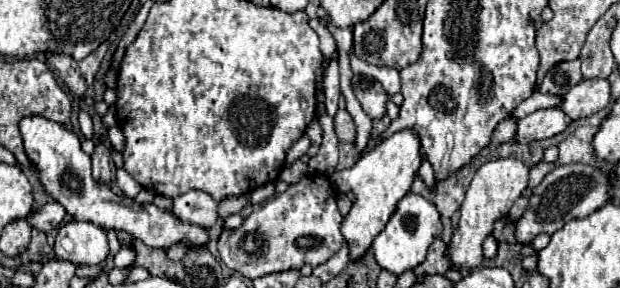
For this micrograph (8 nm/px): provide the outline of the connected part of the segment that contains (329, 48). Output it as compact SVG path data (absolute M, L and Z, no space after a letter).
M318 18L310 20L310 26L312 26L312 28L314 28L314 32L320 36L320 52L324 54L324 58L326 58L326 60L332 60L332 58L334 58L334 54L336 54L336 42L332 40L330 32L326 30L326 26L322 26L322 24L320 24L320 20L318 20Z

